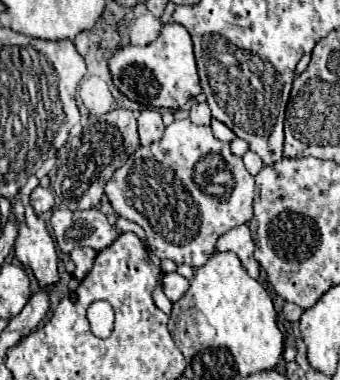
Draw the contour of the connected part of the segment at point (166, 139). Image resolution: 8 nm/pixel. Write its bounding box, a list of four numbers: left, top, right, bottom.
[106,119,254,269]

